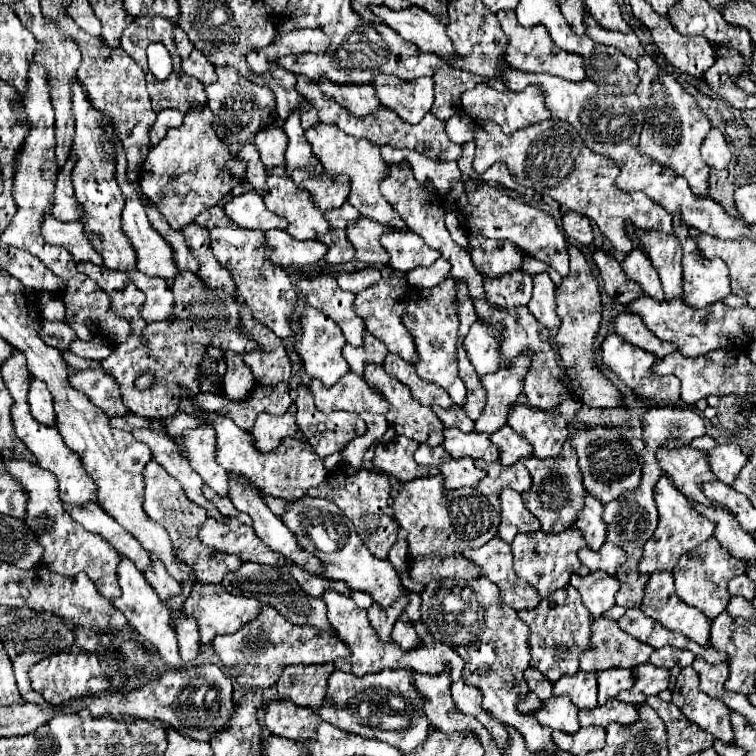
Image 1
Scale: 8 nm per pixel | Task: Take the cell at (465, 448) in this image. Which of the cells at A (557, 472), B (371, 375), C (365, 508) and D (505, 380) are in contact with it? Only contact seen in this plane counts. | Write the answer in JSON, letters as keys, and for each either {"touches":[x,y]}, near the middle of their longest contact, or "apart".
{"A":"apart","B":{"touches":[442,436]},"C":"apart","D":{"touches":[481,432]}}

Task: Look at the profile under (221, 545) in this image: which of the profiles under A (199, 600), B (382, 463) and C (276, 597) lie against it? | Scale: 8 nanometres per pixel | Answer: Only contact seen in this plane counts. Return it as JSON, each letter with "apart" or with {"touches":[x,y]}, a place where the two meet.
{"A":"apart","B":"apart","C":{"touches":[264,564]}}

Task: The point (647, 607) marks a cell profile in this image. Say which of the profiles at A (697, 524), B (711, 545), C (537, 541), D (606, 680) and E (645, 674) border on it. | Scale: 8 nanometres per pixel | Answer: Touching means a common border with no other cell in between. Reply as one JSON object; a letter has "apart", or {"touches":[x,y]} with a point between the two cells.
{"A":{"touches":[660,571]},"B":{"touches":[684,601]},"C":"apart","D":"apart","E":"apart"}

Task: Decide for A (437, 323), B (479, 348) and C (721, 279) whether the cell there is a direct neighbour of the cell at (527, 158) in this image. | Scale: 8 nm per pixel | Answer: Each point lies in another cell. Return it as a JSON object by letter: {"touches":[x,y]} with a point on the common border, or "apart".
{"A":"apart","B":"apart","C":{"touches":[681,256]}}

